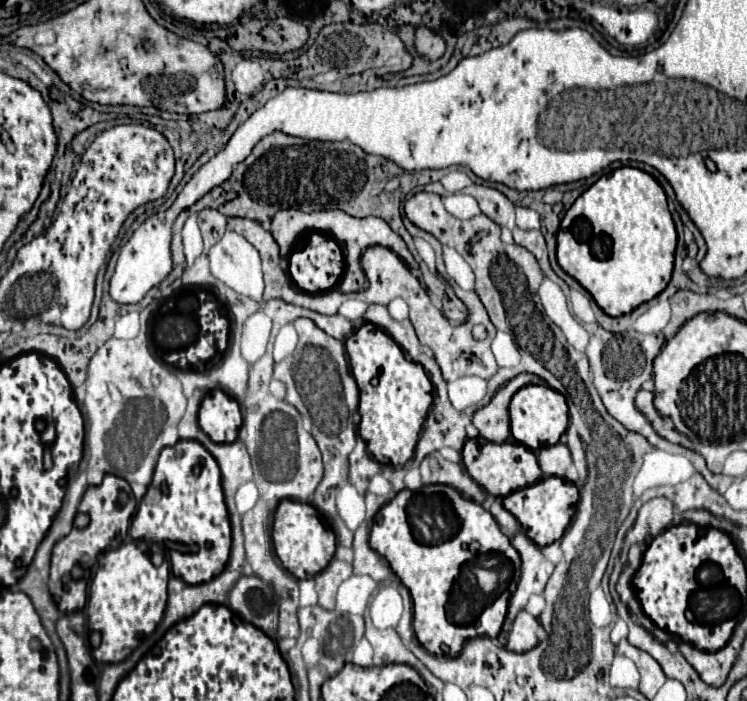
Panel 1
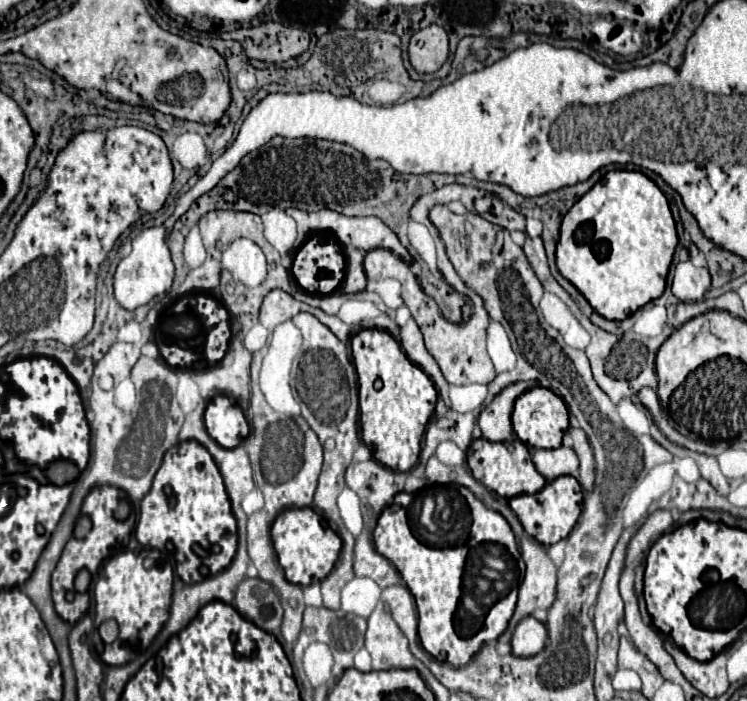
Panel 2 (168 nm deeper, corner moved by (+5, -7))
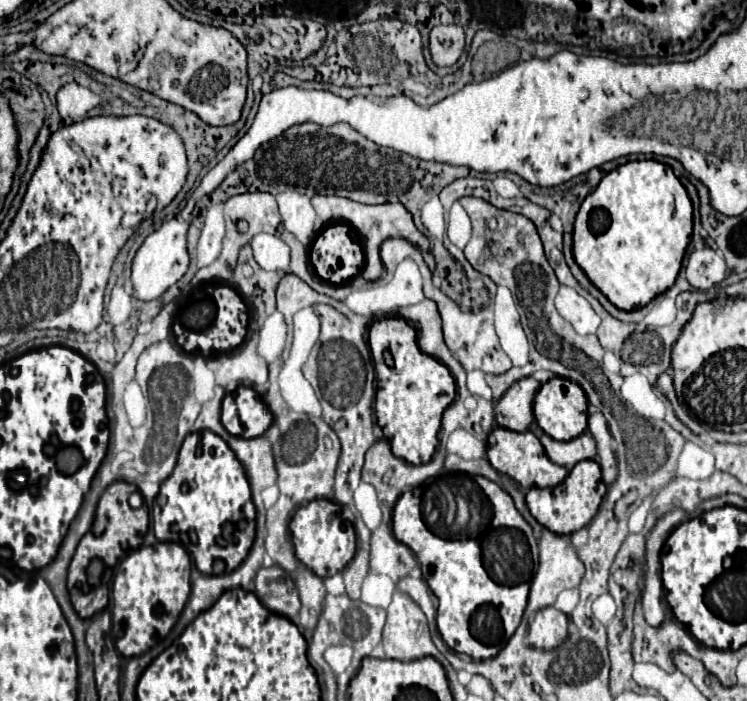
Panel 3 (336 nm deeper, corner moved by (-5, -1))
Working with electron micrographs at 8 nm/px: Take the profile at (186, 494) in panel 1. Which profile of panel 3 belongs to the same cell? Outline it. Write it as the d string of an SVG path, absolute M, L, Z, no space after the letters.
M196 431L184 439L178 463L154 501L152 519L156 539L184 545L206 575L230 573L244 561L256 535L256 507L244 467L220 435Z

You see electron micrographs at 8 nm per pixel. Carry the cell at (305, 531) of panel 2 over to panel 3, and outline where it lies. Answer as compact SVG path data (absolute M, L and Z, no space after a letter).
M314 499L302 505L292 517L290 531L296 557L318 577L332 577L340 573L356 553L354 525L342 517L340 505L330 499Z

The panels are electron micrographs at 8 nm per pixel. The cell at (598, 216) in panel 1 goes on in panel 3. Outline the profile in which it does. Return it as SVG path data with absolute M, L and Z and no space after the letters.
M630 161L610 171L580 205L574 223L574 259L618 309L640 309L674 285L690 243L692 219L694 209L688 191L670 165L658 161Z

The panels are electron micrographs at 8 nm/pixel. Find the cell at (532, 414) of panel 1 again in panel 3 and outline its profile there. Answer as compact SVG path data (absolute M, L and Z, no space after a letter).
M554 377L548 383L544 383L534 401L534 415L536 415L538 425L552 439L558 439L558 441L570 441L584 433L588 425L586 409L588 409L588 399L586 399L584 389L578 383L572 383L570 379L562 379L562 377Z

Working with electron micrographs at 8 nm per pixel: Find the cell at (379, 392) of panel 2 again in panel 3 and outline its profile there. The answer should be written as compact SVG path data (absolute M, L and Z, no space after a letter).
M402 317L380 319L370 327L370 351L376 367L376 403L374 403L376 419L384 431L384 437L392 445L392 453L396 457L406 459L412 465L428 463L438 447L442 413L456 397L456 381L452 373L438 359L420 351L420 347L416 345L416 329L408 325L408 321Z

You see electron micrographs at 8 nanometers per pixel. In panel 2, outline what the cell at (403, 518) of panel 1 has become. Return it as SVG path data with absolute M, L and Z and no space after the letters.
M392 503L386 507L374 529L374 543L378 553L398 569L404 585L414 595L422 647L440 663L462 667L482 643L498 639L504 633L516 607L516 591L524 575L524 561L520 561L518 545L506 519L486 509L484 503L440 503L440 509L436 509L436 533L420 525L418 511L420 503Z

